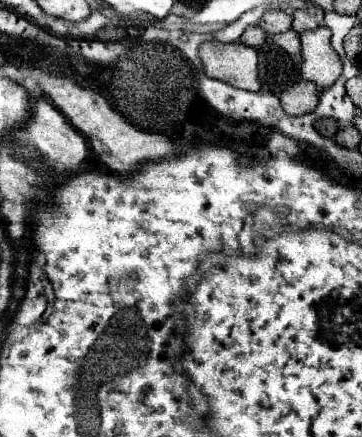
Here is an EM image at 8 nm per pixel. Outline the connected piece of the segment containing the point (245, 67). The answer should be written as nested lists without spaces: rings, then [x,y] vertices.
[[[216,40],[200,46],[200,60],[210,78],[240,90],[260,90],[256,50],[244,44],[220,44]]]

